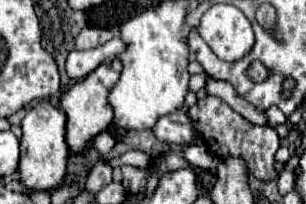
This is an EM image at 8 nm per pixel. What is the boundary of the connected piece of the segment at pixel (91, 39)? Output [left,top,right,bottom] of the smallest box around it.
[75,28,113,50]

